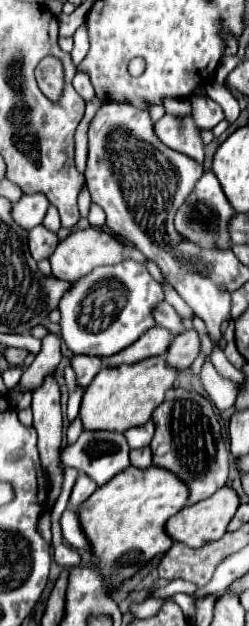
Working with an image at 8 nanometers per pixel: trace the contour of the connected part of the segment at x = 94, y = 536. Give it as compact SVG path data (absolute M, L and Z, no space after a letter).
M131 465L103 487L97 487L97 491L79 505L79 525L89 541L93 567L101 575L109 593L139 573L153 557L171 549L173 541L165 533L165 521L183 509L187 497L189 491L185 483L181 483L171 471L161 467L141 471Z

